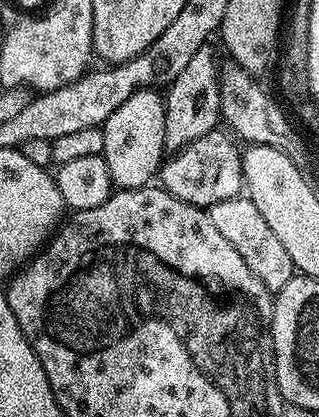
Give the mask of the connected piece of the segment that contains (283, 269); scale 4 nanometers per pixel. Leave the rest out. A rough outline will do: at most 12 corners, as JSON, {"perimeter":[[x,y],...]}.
{"perimeter":[[248,195],[215,202],[211,222],[275,294],[291,254]]}

